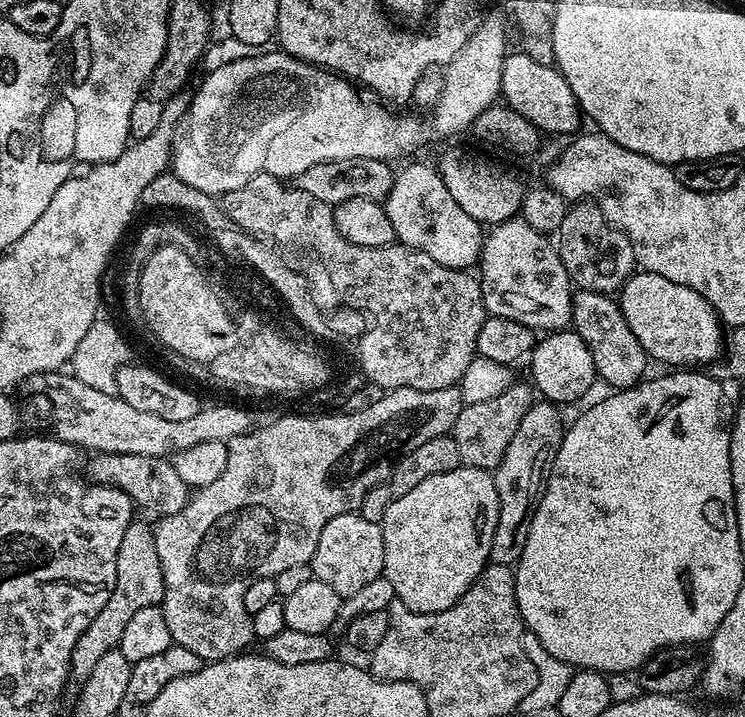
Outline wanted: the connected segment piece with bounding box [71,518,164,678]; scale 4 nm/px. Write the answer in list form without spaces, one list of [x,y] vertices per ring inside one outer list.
[[[140,518],[133,519],[126,526],[126,534],[122,534],[122,546],[118,546],[118,570],[114,590],[110,594],[110,602],[86,626],[82,638],[74,646],[71,675],[83,678],[94,670],[95,664],[101,660],[111,648],[120,647],[122,630],[146,606],[160,606],[164,602],[164,579],[162,578],[162,562],[158,562],[158,546],[154,546],[154,528],[151,523],[143,524]]]

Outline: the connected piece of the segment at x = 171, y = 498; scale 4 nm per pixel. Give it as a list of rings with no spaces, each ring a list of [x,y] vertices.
[[[102,452],[91,457],[87,479],[93,484],[105,484],[122,490],[132,499],[133,505],[153,508],[160,516],[181,512],[186,506],[190,488],[178,475],[175,463],[162,456],[146,454],[114,454]]]

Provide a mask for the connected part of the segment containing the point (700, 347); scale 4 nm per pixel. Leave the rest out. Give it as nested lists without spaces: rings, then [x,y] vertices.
[[[637,270],[627,280],[618,293],[618,303],[630,330],[634,330],[634,338],[642,342],[653,361],[661,360],[668,366],[707,366],[713,360],[719,360],[726,347],[726,332],[716,311],[690,286],[682,286],[678,282],[670,282],[670,278],[662,278],[662,274],[654,274]]]

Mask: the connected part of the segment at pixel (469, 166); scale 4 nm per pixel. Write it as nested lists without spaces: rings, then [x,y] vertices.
[[[448,148],[440,156],[438,171],[442,182],[446,182],[446,190],[454,197],[454,202],[470,214],[482,226],[495,226],[513,219],[519,213],[525,185],[520,185],[516,176],[511,176],[504,168],[491,164],[484,156],[476,152],[467,152],[464,148]]]

